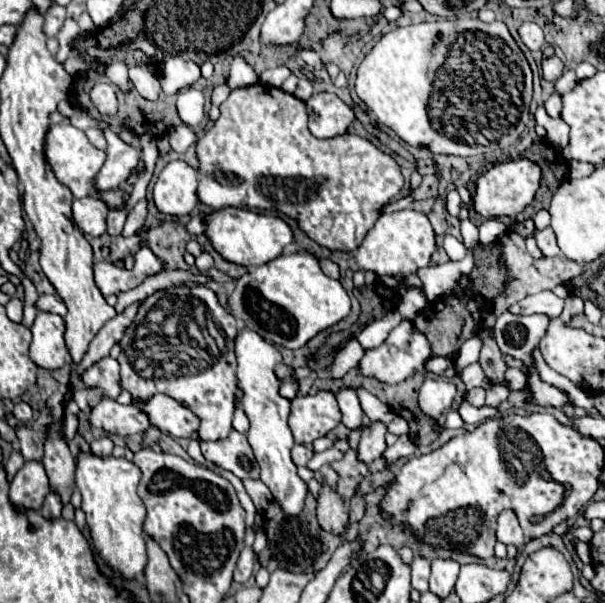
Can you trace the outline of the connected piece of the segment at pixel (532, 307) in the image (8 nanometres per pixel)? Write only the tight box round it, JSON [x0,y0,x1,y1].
[509,289,565,319]

